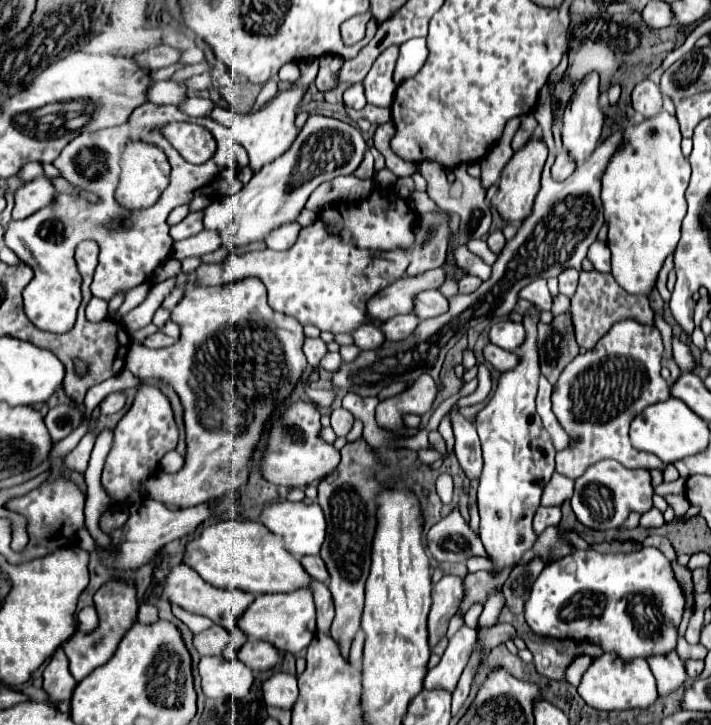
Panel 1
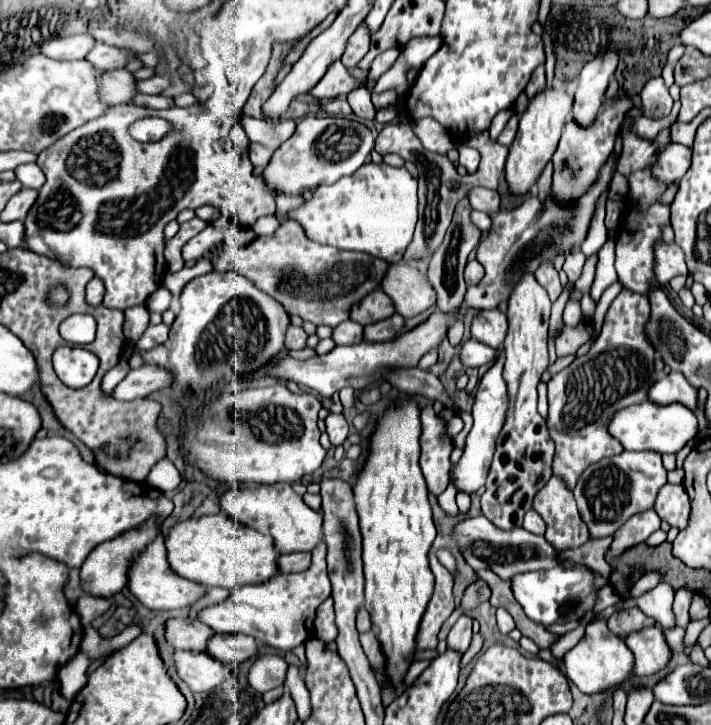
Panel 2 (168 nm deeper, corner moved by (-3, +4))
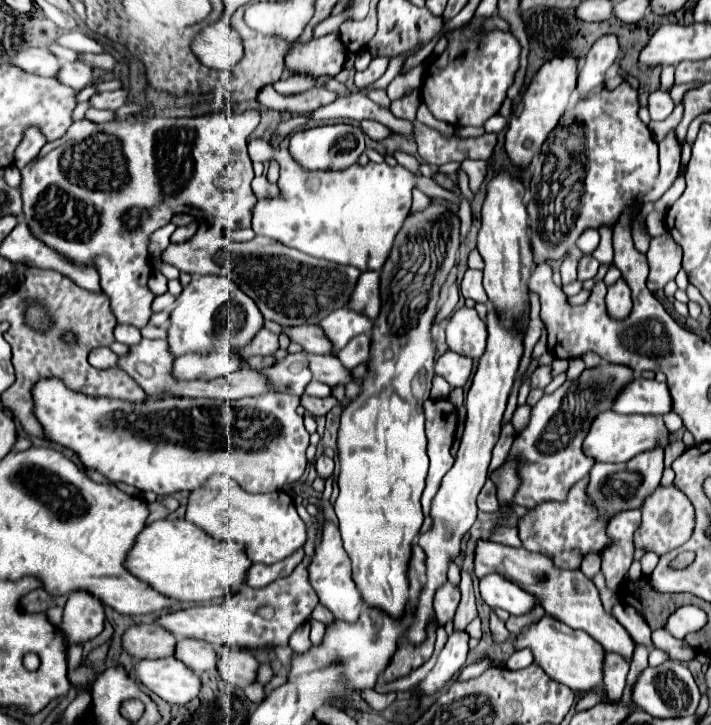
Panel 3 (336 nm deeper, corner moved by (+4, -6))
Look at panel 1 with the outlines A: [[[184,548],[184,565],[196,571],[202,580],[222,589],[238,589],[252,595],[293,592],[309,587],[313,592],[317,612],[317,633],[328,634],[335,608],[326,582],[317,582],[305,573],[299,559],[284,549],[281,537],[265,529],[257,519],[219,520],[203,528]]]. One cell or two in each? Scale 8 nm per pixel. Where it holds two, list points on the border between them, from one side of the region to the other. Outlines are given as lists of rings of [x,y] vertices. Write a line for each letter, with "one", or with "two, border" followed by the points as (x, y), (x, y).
A: one

